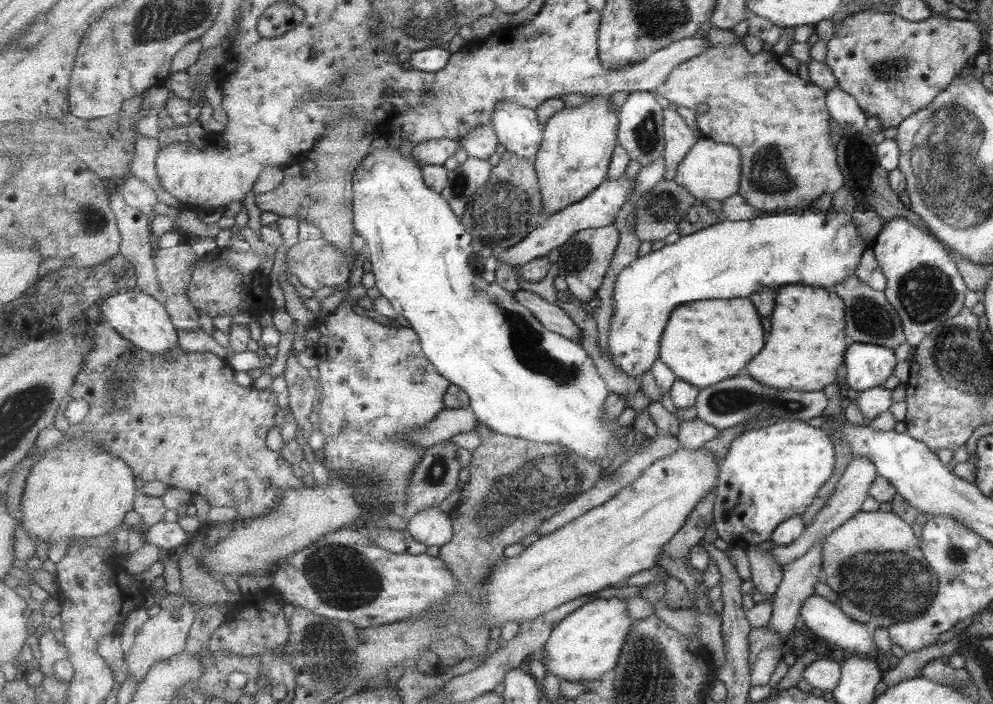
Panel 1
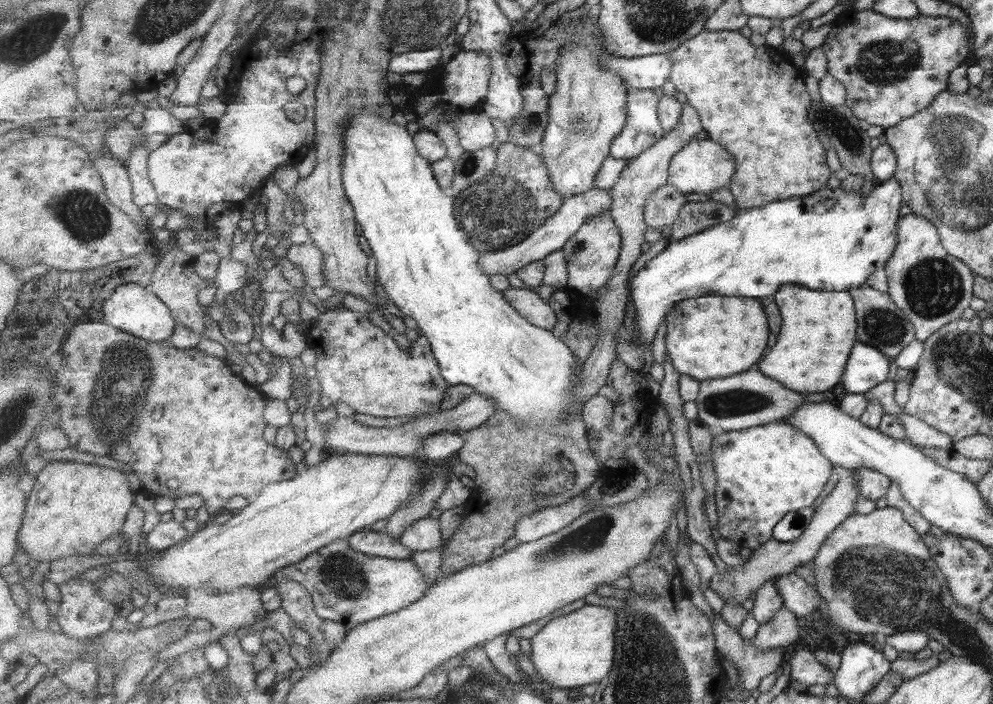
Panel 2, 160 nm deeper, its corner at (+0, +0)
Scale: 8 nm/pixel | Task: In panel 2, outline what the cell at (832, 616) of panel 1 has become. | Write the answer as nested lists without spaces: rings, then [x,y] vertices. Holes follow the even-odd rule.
[[[796,572],[785,576],[777,576],[777,591],[782,599],[782,606],[797,617],[819,615],[824,613],[821,597]]]

